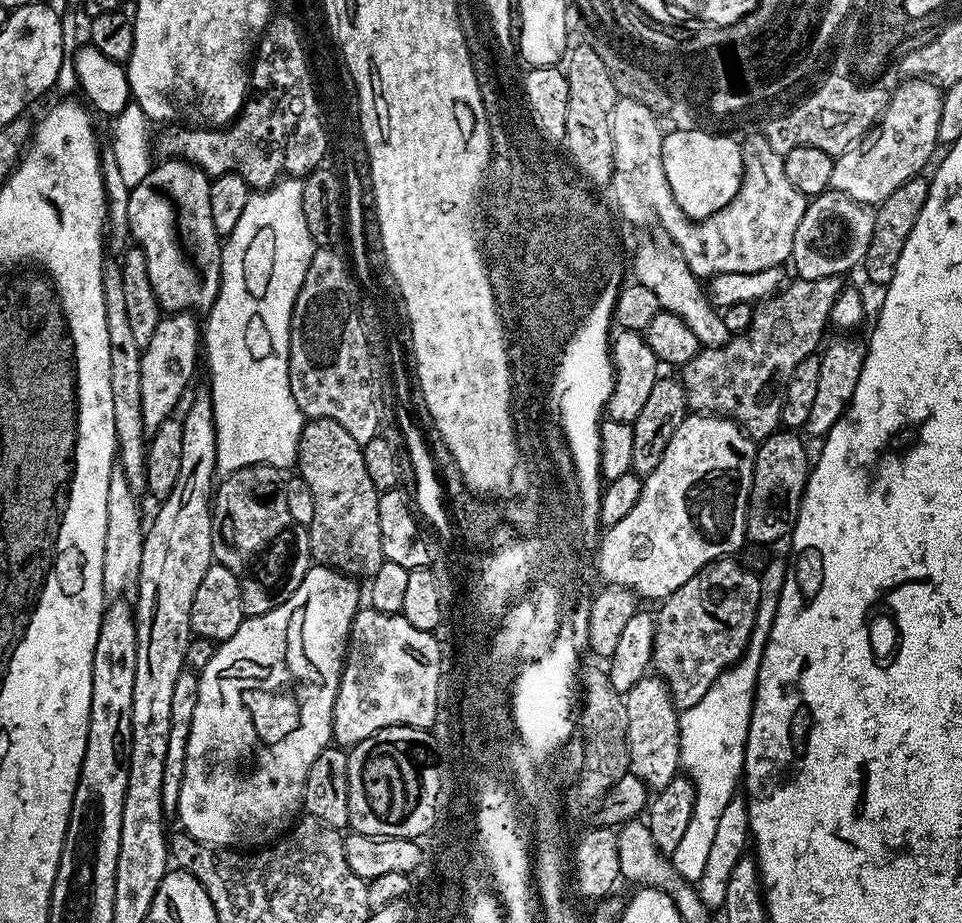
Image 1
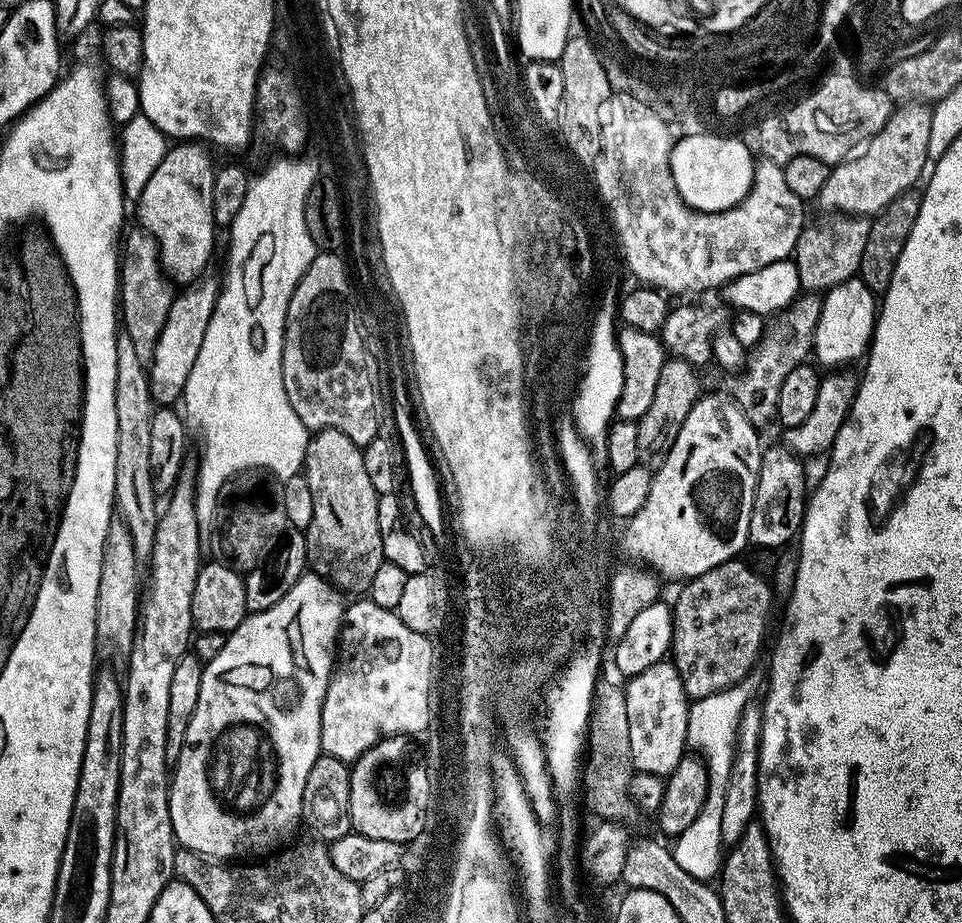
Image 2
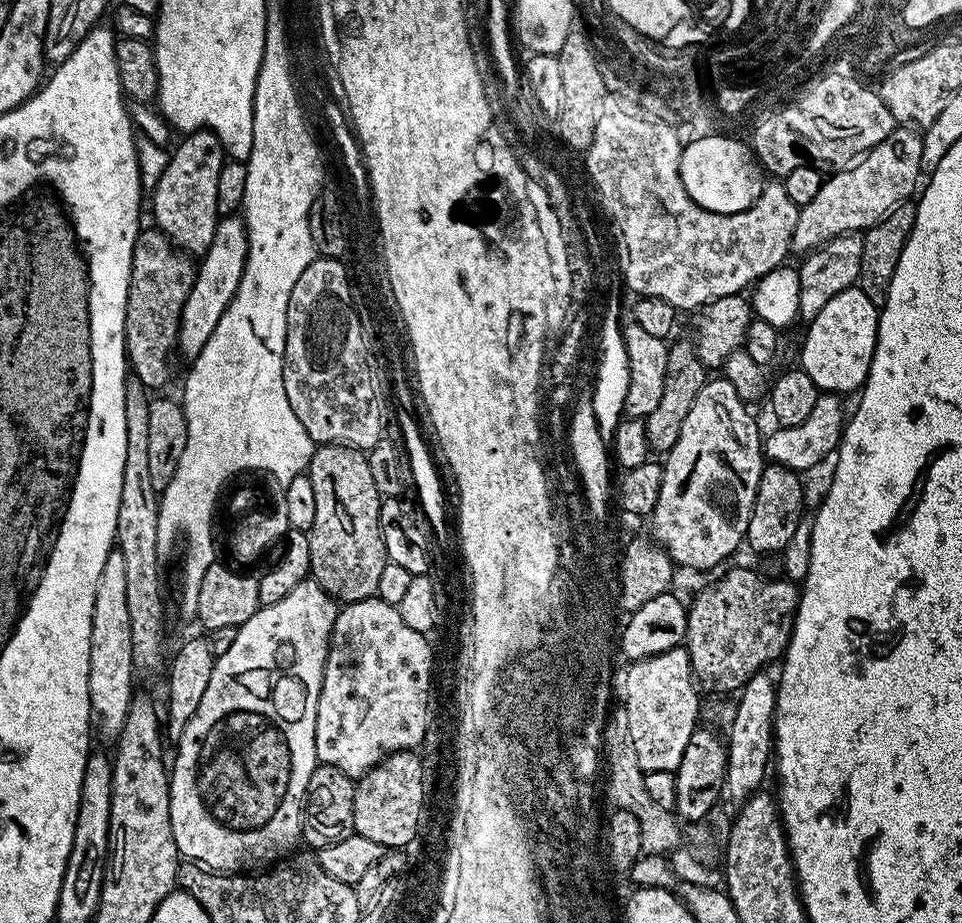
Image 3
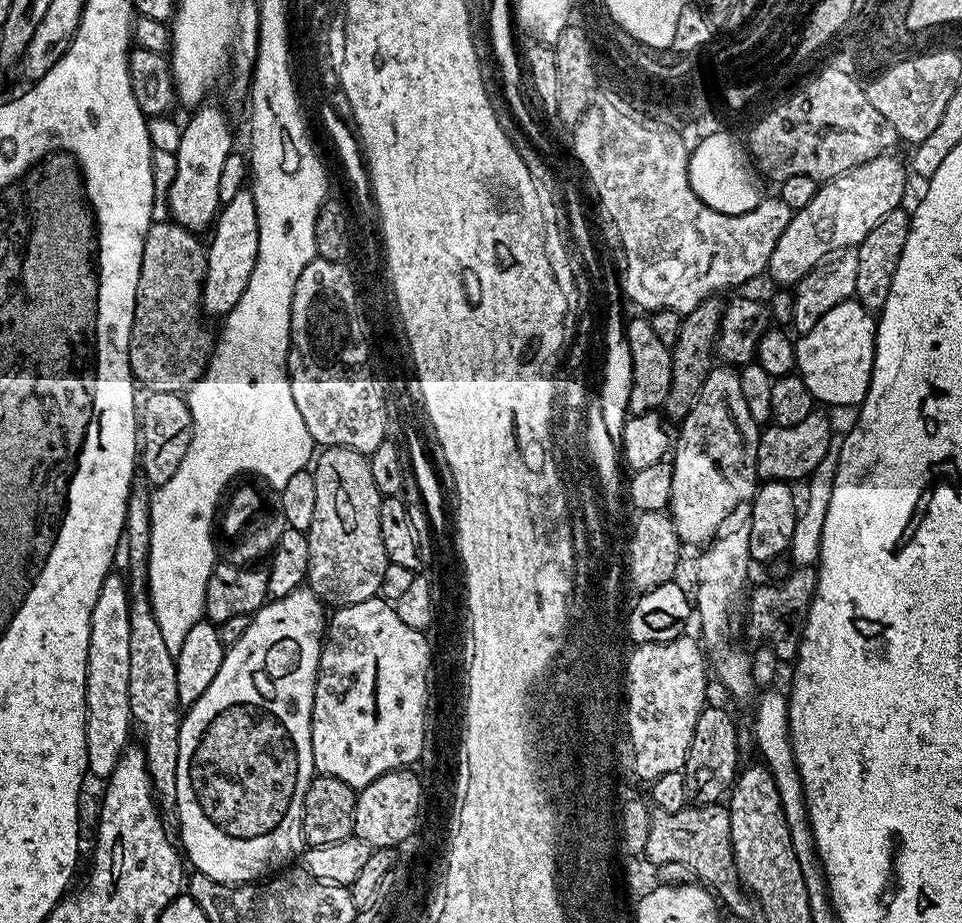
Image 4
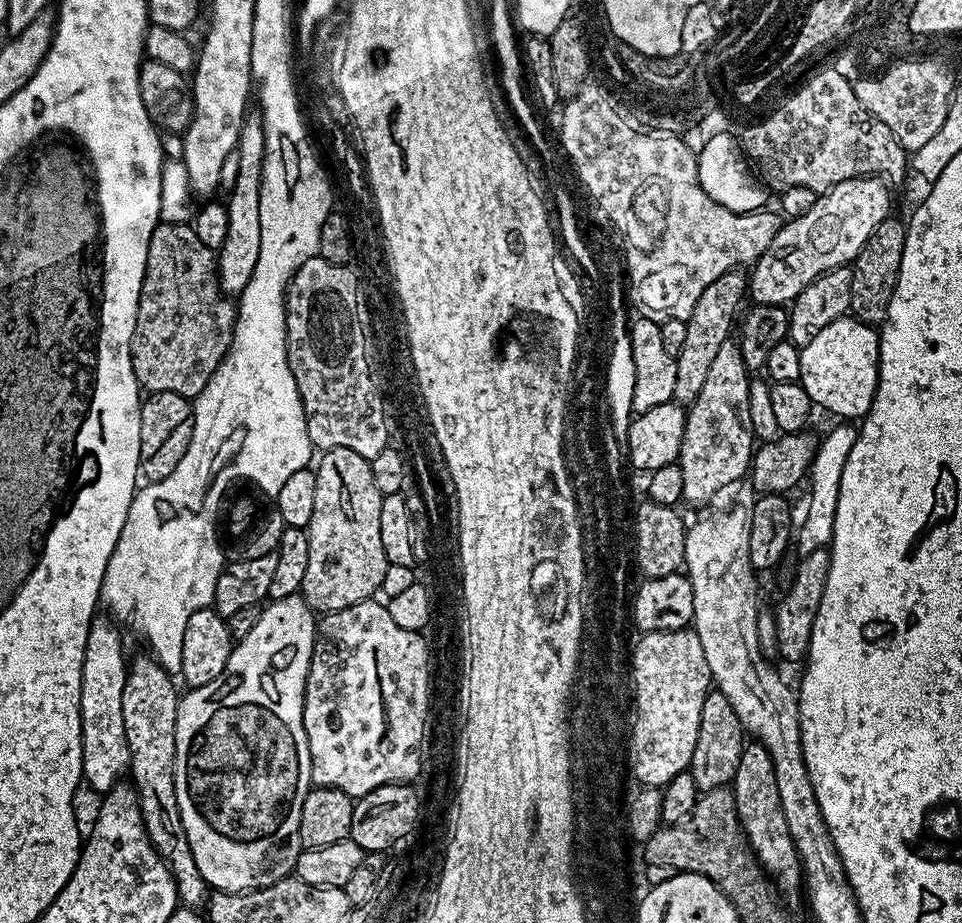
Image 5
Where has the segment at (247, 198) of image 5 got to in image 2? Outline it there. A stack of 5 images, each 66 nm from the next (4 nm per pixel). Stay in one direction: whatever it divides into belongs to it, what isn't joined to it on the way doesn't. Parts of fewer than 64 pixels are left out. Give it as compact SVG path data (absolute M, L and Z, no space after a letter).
M201 279L185 287L181 291L184 293L181 296L179 293L172 301L166 326L162 328L154 358L148 368L152 399L157 405L175 405L184 395L186 378L190 378L190 370L194 370L194 358L198 358L198 350L202 350L202 338L206 338L206 326L210 326L216 300L220 297L221 285L208 279Z

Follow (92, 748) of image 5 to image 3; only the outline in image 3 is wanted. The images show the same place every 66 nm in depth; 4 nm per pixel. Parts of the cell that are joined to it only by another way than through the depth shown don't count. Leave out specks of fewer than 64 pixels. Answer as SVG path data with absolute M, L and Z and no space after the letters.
M113 550L98 574L98 590L94 590L94 614L90 630L90 702L92 719L97 733L100 732L109 742L119 737L126 722L132 692L134 669L132 647L130 646L130 610L126 606L126 565L118 550Z

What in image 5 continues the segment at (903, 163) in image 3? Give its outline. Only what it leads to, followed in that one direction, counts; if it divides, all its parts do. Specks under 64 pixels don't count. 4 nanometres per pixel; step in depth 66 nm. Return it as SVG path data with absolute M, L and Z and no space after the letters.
M859 176L846 182L838 182L831 190L817 195L814 206L806 210L806 214L793 216L787 222L781 223L778 234L774 234L774 242L766 246L766 250L756 259L750 268L750 296L756 304L787 305L798 298L810 282L832 268L842 268L851 265L856 256L866 246L866 238L874 234L874 226L889 219L892 208L892 196L889 185L878 176Z

